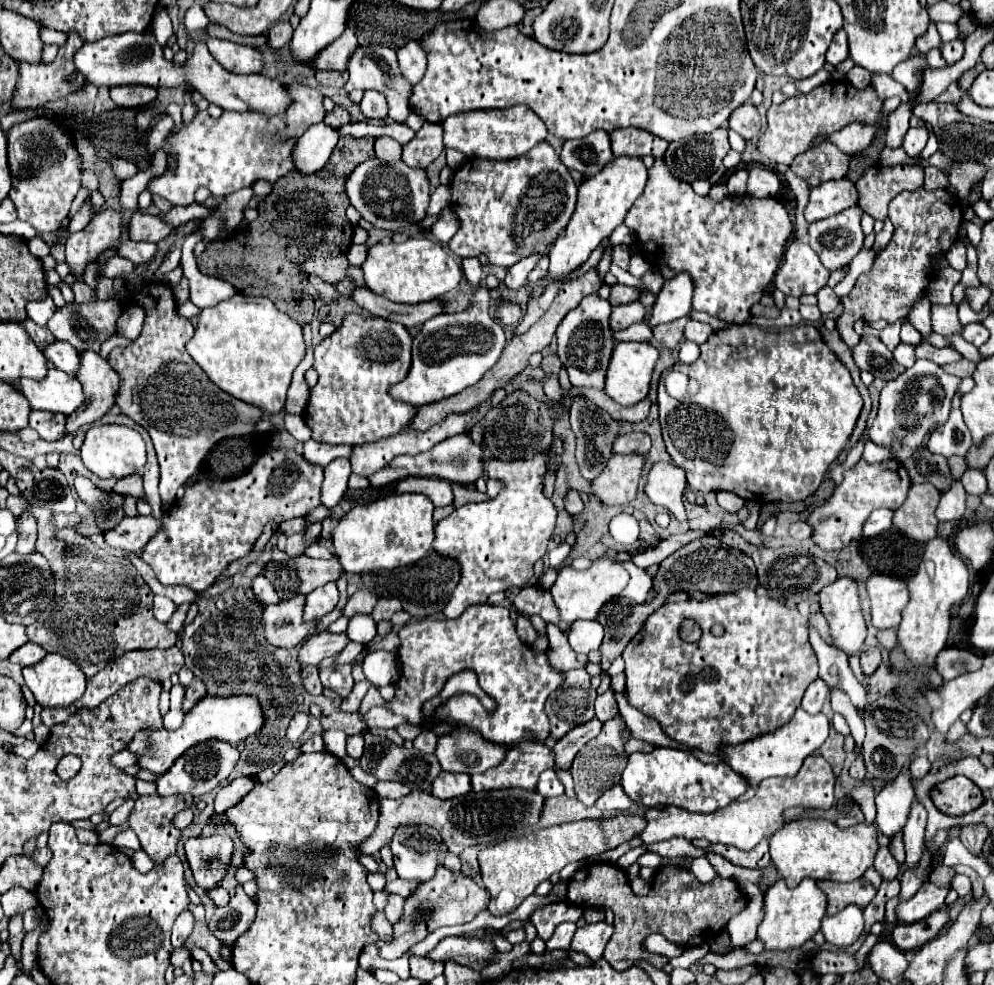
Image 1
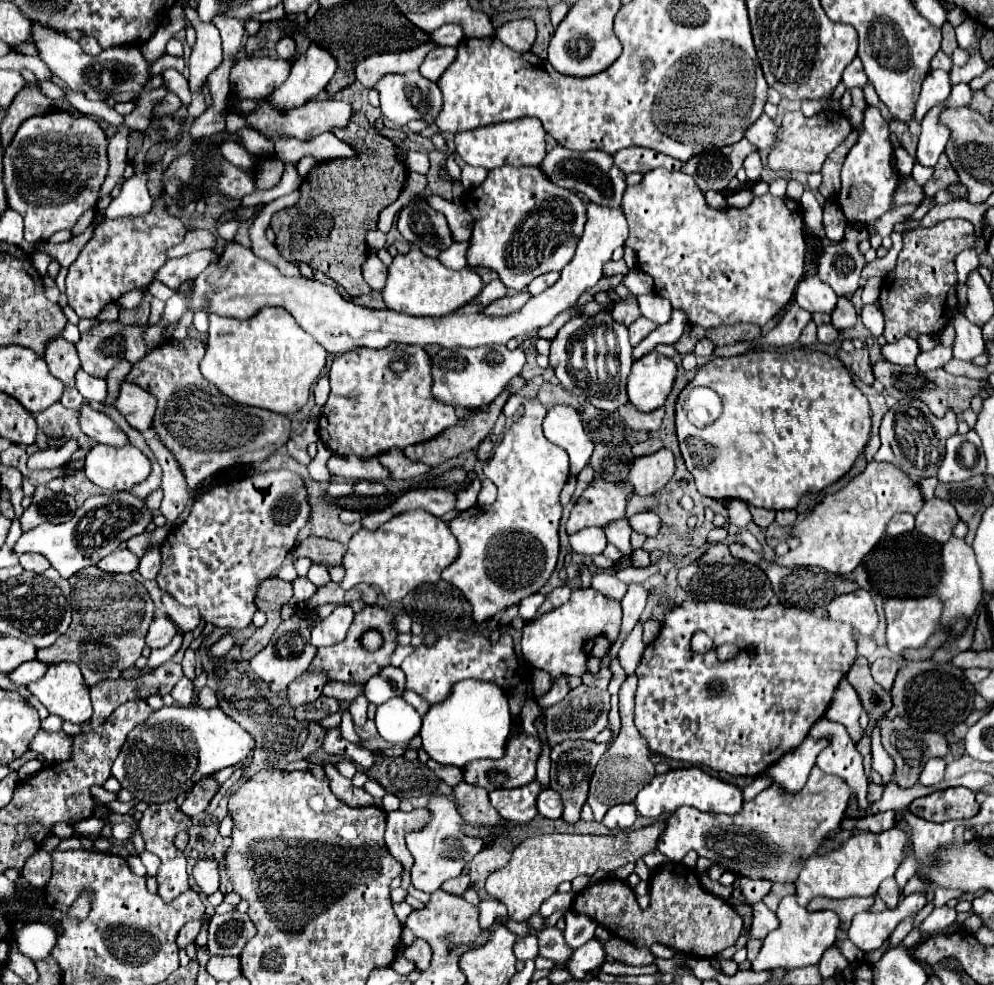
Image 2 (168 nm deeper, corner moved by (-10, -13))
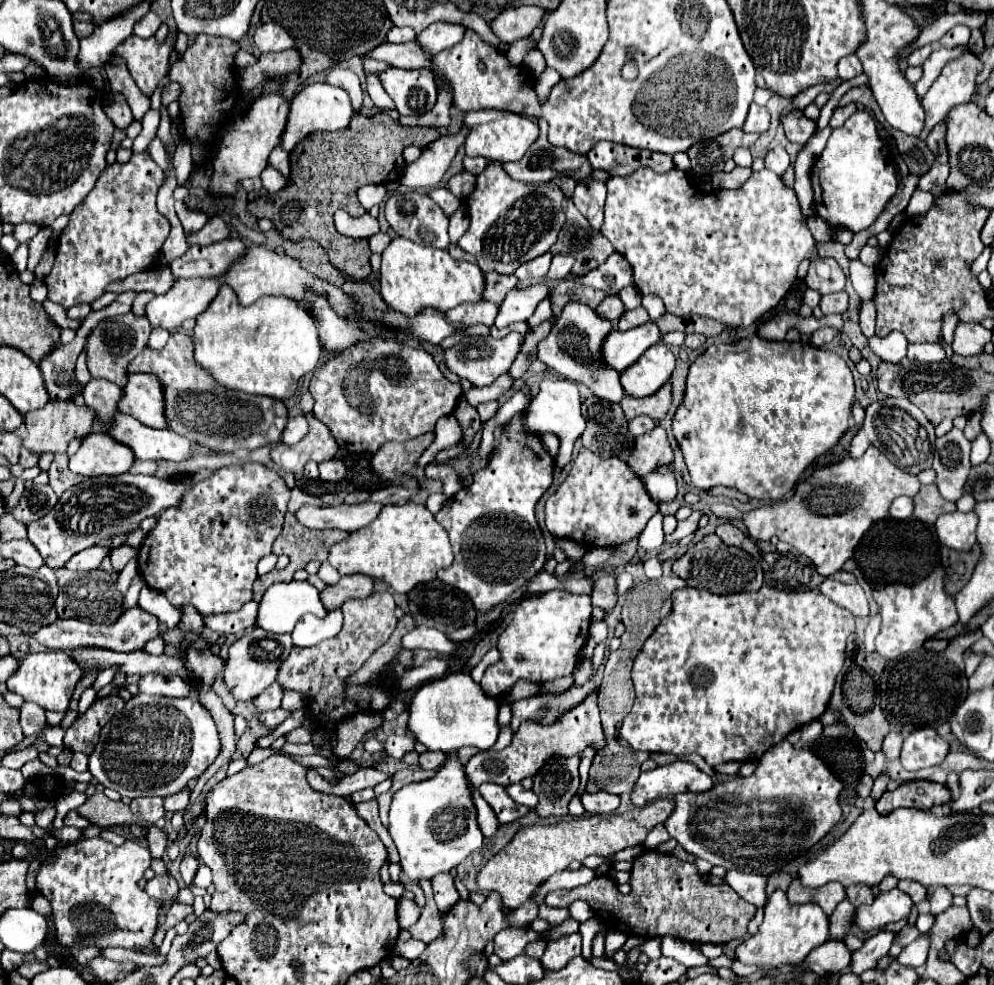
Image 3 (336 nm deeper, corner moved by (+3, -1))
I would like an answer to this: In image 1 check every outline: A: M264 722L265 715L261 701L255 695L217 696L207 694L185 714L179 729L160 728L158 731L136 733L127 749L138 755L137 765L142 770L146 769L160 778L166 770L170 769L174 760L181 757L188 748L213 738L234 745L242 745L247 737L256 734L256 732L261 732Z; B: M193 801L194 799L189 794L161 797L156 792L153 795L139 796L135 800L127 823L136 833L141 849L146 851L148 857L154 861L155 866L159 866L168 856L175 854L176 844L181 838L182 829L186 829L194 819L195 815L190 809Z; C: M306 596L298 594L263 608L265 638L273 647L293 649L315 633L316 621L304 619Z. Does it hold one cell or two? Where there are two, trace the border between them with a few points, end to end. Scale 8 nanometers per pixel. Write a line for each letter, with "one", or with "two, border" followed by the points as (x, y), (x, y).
A: one
B: two, border (189, 808), (183, 808), (173, 817), (172, 822), (181, 830)
C: one

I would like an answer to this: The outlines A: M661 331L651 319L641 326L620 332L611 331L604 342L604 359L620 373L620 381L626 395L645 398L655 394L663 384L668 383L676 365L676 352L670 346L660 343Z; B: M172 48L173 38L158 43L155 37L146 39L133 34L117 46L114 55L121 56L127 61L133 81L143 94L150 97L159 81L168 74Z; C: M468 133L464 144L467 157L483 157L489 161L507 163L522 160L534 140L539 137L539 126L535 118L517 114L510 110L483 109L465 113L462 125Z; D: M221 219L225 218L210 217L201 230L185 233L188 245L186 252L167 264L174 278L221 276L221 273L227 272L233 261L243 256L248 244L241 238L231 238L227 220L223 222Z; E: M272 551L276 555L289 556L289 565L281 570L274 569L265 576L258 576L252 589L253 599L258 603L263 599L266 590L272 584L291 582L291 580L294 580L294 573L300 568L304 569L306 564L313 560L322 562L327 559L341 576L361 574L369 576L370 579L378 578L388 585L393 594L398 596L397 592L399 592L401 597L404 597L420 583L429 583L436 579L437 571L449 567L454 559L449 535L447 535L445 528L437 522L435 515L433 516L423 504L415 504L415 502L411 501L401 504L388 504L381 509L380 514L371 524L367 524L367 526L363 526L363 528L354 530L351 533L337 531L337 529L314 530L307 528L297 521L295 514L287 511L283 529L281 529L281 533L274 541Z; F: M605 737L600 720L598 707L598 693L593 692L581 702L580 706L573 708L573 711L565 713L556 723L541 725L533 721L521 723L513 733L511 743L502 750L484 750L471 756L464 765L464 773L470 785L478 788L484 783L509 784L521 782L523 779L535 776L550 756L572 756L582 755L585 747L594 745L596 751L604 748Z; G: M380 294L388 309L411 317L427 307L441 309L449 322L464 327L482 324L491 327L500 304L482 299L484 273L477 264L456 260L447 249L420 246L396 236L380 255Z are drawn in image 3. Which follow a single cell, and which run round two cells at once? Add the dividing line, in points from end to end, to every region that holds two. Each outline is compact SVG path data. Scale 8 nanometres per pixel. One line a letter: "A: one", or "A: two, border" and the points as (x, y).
A: two, border (659, 343), (654, 343), (630, 366), (625, 367), (619, 372)
B: one
C: one
D: two, border (229, 237), (208, 243), (188, 247)
E: two, border (348, 535), (335, 542), (327, 550), (326, 558)
F: one
G: two, border (481, 299), (463, 301), (445, 312)

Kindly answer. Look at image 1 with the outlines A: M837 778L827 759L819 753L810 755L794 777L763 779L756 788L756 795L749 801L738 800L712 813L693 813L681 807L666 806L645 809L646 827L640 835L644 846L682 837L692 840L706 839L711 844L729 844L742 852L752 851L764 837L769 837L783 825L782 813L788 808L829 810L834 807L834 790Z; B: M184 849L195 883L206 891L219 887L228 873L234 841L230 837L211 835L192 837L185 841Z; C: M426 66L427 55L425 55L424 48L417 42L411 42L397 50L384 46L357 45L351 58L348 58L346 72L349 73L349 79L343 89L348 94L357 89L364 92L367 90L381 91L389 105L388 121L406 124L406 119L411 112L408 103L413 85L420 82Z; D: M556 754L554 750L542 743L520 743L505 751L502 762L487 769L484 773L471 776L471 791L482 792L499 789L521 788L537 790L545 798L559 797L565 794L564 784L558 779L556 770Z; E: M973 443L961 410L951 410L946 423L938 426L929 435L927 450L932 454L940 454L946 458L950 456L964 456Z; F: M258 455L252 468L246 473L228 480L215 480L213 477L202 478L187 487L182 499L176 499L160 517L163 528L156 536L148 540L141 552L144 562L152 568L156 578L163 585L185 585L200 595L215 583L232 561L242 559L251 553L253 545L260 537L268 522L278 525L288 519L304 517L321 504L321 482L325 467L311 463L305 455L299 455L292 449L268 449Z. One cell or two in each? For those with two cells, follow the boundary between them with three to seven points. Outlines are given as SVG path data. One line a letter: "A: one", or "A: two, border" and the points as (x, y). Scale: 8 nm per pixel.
A: one
B: one
C: two, border (396, 50), (397, 65), (400, 73), (412, 86)
D: two, border (554, 768), (547, 768), (539, 776), (536, 780), (536, 789)
E: one
F: one

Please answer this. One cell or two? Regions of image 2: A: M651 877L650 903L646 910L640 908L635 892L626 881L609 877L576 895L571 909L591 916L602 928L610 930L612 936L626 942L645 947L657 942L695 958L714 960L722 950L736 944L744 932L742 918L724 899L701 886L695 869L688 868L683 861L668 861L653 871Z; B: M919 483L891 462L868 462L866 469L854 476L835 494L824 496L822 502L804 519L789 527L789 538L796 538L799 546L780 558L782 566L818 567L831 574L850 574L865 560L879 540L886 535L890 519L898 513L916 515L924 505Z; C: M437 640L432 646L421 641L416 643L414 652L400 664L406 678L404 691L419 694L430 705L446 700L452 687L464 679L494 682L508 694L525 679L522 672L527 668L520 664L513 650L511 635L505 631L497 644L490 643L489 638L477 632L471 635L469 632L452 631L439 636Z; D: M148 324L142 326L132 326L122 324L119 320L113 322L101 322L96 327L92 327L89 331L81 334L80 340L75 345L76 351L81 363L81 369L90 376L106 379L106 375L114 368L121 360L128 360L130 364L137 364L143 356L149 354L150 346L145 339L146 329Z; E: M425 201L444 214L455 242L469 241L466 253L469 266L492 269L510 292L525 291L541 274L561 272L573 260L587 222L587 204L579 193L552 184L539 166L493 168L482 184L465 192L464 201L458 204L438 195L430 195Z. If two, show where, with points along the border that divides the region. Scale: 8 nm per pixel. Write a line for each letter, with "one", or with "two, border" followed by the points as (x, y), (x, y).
A: one
B: one
C: one
D: one
E: two, border (463, 201), (472, 219), (472, 231), (469, 241)

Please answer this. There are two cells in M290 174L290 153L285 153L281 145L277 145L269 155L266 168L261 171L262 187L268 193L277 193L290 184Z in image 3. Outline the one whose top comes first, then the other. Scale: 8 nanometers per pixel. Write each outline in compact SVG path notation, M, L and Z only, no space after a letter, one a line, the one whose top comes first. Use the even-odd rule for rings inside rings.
M277 145L271 155L269 155L268 163L271 163L273 167L280 172L286 180L286 185L290 184L290 153L285 153L281 148L281 145Z
M268 163L266 168L261 171L260 179L262 187L268 193L277 193L279 190L284 189L286 185L285 178L283 178L282 174L271 163Z

